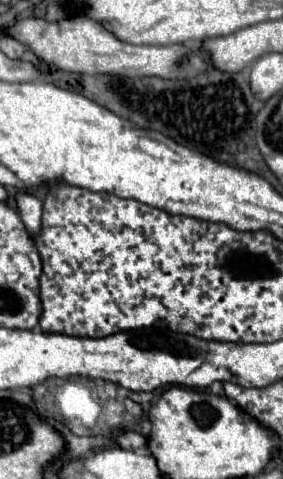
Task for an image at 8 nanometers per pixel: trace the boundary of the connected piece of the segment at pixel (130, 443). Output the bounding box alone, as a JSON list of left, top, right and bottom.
[117,431,147,449]

